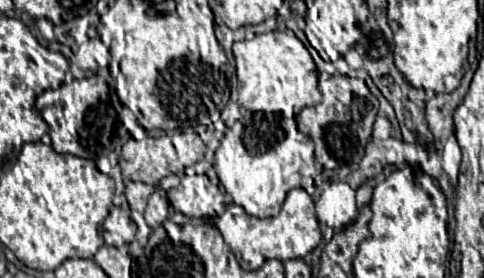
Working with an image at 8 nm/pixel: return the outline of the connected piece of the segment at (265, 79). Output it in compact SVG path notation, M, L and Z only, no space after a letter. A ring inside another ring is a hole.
M280 30L258 34L252 40L234 42L232 52L234 52L234 58L236 58L236 74L238 74L238 82L240 82L238 102L246 110L252 110L252 112L280 112L275 114L288 114L289 118L290 116L295 118L302 108L316 106L320 102L316 64L314 64L310 52L306 50L306 46L294 34L280 32Z

